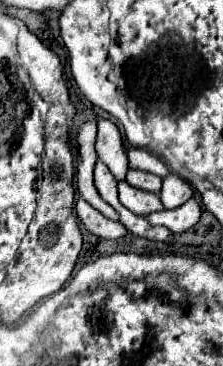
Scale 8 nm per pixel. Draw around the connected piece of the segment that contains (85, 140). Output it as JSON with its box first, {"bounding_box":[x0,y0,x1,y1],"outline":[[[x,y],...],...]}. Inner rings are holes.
{"bounding_box":[77,122,119,220],"outline":[[[95,122],[81,124],[79,134],[77,134],[77,190],[103,216],[107,216],[111,220],[119,220],[117,212],[107,202],[101,200],[101,196],[97,194],[95,184],[93,184],[93,166],[97,162],[95,136],[97,136],[97,124]]]}

